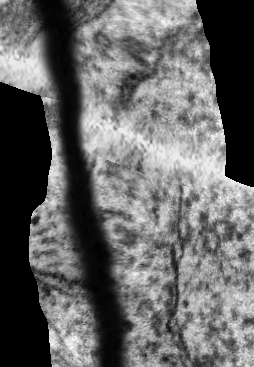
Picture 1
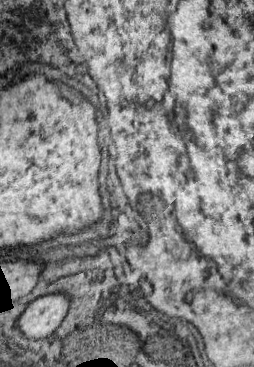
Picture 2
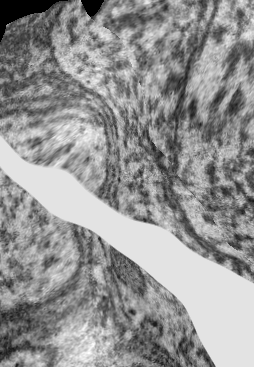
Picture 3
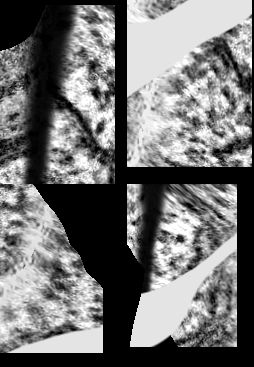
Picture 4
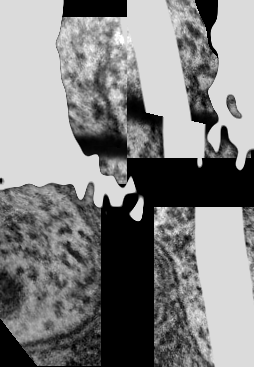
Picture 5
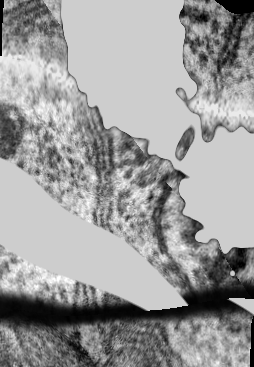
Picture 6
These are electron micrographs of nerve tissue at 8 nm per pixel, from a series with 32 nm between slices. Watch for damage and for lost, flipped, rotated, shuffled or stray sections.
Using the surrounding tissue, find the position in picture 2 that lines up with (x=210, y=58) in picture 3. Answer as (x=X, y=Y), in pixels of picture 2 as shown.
(x=185, y=18)

